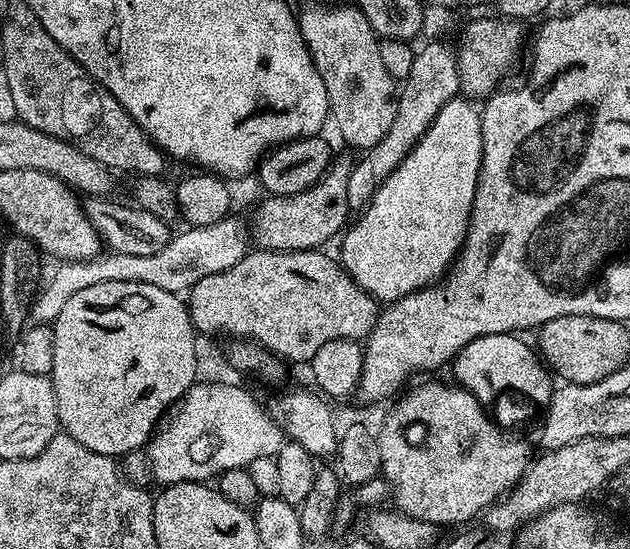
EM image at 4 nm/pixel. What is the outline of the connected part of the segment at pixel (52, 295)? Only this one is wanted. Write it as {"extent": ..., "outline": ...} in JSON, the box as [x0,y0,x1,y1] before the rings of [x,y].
{"extent":[31,214,250,325],"outline":[[[229,214],[226,219],[214,222],[210,226],[191,226],[173,235],[155,254],[122,254],[111,250],[101,251],[99,256],[89,260],[69,260],[61,263],[52,277],[47,277],[41,287],[36,301],[32,303],[31,319],[38,324],[51,325],[62,314],[66,302],[78,294],[78,290],[86,290],[86,286],[98,286],[98,282],[142,282],[146,286],[158,286],[158,290],[166,290],[177,294],[187,294],[194,285],[202,282],[206,274],[218,274],[222,270],[230,270],[234,262],[238,262],[250,251],[250,228],[247,223],[235,220]]]}

